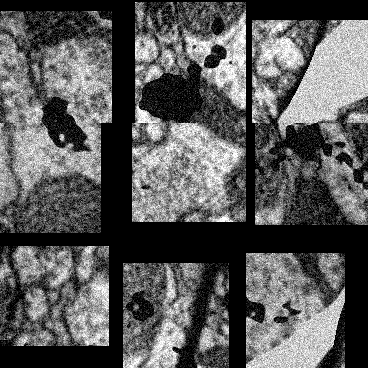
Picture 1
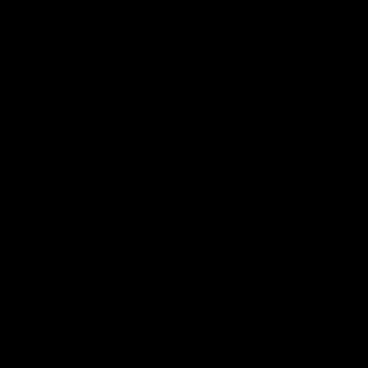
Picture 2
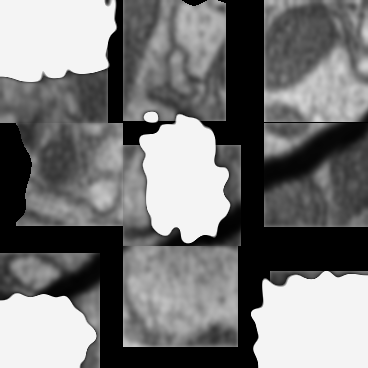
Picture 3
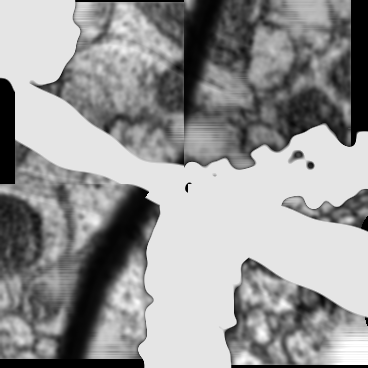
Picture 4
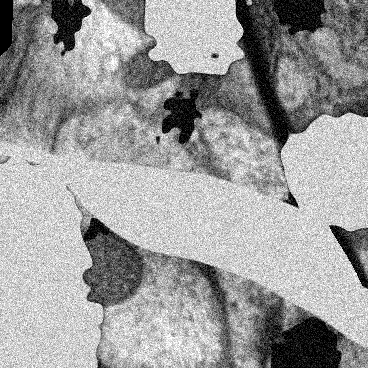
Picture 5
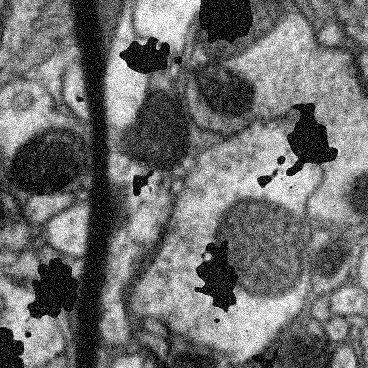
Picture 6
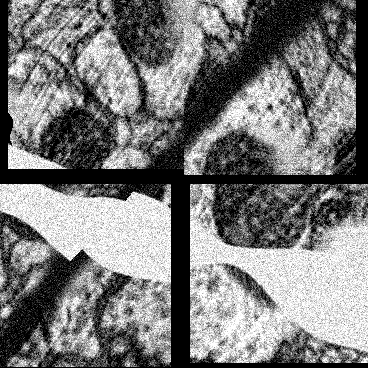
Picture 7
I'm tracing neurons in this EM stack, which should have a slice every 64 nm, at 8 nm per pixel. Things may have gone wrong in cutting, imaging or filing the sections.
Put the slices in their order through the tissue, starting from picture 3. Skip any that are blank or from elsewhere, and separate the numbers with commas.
3, 5, 4, 1, 7, 6

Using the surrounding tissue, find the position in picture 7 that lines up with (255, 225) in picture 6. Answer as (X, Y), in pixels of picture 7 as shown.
(241, 170)

